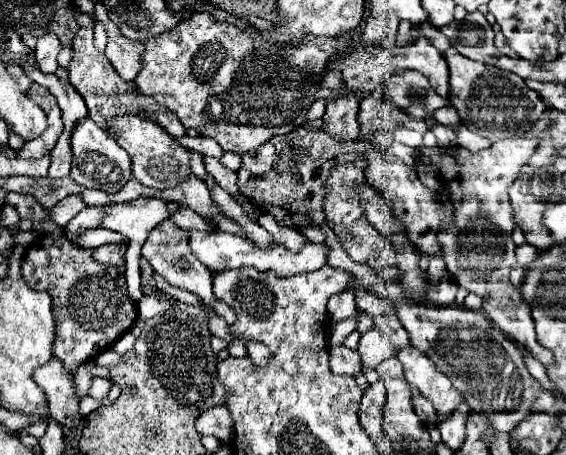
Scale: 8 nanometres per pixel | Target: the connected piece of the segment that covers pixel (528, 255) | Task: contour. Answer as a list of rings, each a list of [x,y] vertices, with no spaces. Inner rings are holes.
[[[525,243],[517,247],[516,254],[518,258],[518,264],[522,267],[527,267],[532,260],[536,260],[539,250],[532,245]]]

